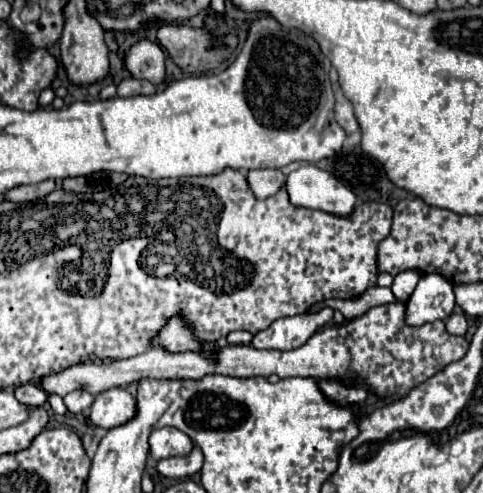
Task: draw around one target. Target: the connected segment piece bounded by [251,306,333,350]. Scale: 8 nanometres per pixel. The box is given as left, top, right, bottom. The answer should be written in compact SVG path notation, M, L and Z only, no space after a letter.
M321 308L315 314L299 314L289 318L275 320L267 330L255 334L253 346L255 348L273 348L273 350L295 350L303 346L319 328L331 322L333 310Z

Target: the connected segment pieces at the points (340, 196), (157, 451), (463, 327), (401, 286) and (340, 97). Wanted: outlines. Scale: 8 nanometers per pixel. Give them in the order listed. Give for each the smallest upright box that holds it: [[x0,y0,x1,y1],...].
[[285,164,357,218],[149,426,193,460],[445,314,467,336],[391,270,421,302],[335,88,359,134]]

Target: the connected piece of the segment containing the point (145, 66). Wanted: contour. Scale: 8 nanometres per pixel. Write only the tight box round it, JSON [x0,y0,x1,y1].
[123,38,165,84]

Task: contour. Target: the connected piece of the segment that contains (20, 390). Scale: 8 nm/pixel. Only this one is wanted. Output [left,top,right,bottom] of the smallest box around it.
[15,384,47,410]

